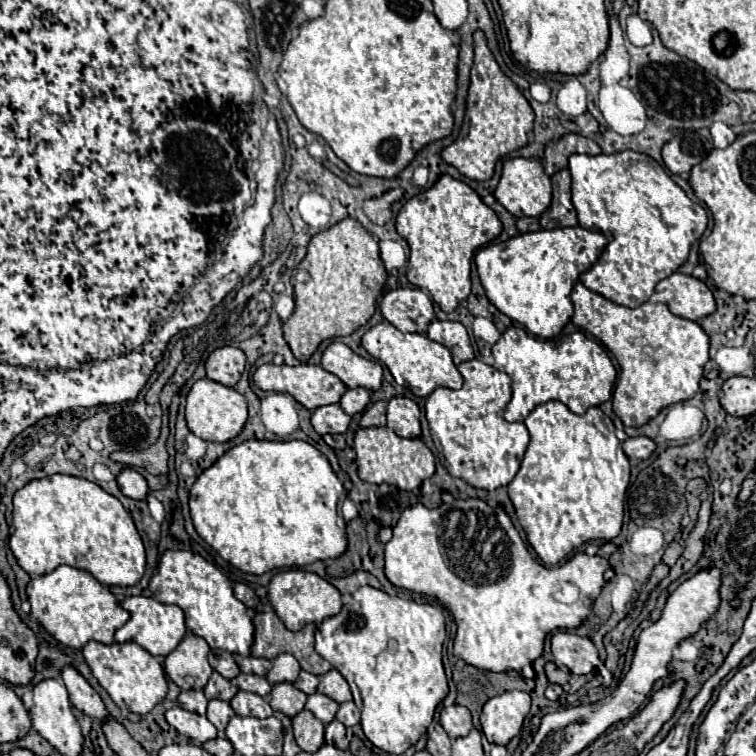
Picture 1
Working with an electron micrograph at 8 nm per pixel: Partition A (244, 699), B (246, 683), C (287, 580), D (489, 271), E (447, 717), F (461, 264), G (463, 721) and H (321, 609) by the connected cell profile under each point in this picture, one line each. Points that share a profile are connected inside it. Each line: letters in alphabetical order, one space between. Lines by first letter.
A
B
C H
D
E G
F

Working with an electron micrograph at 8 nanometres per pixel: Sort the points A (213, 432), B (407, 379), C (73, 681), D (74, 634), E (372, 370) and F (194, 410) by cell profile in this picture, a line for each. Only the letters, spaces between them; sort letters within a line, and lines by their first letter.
A F
B
C
D
E

